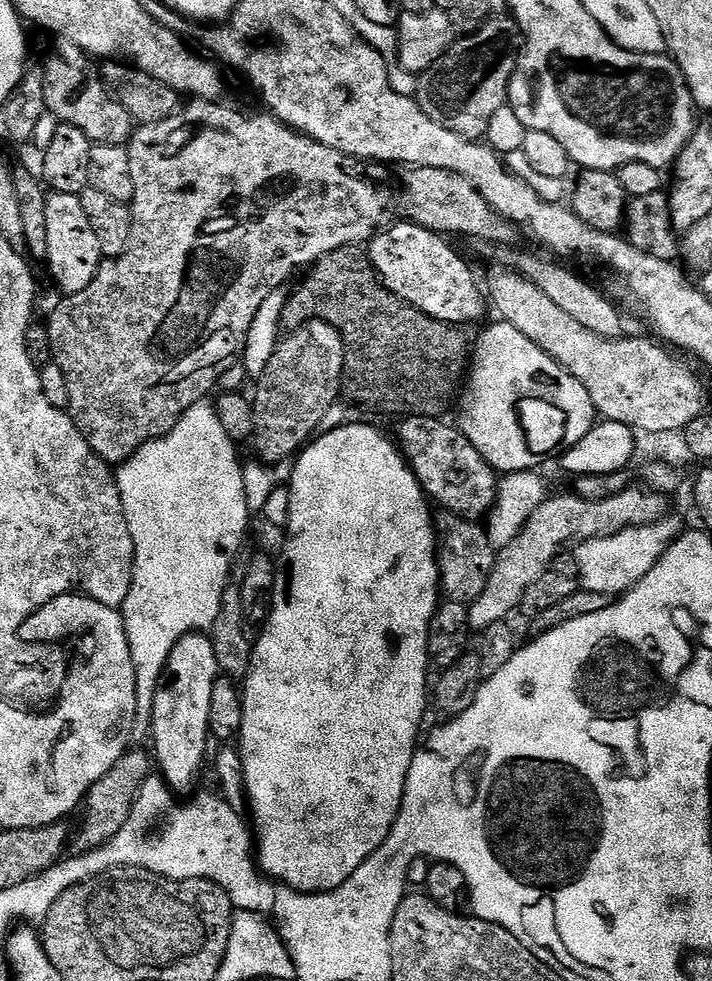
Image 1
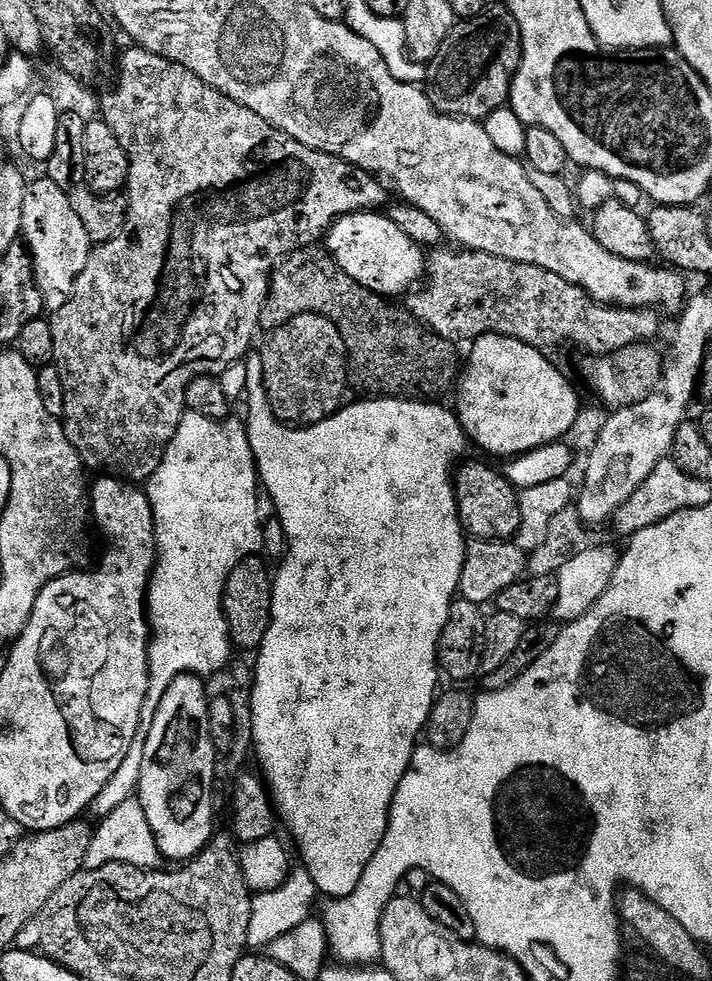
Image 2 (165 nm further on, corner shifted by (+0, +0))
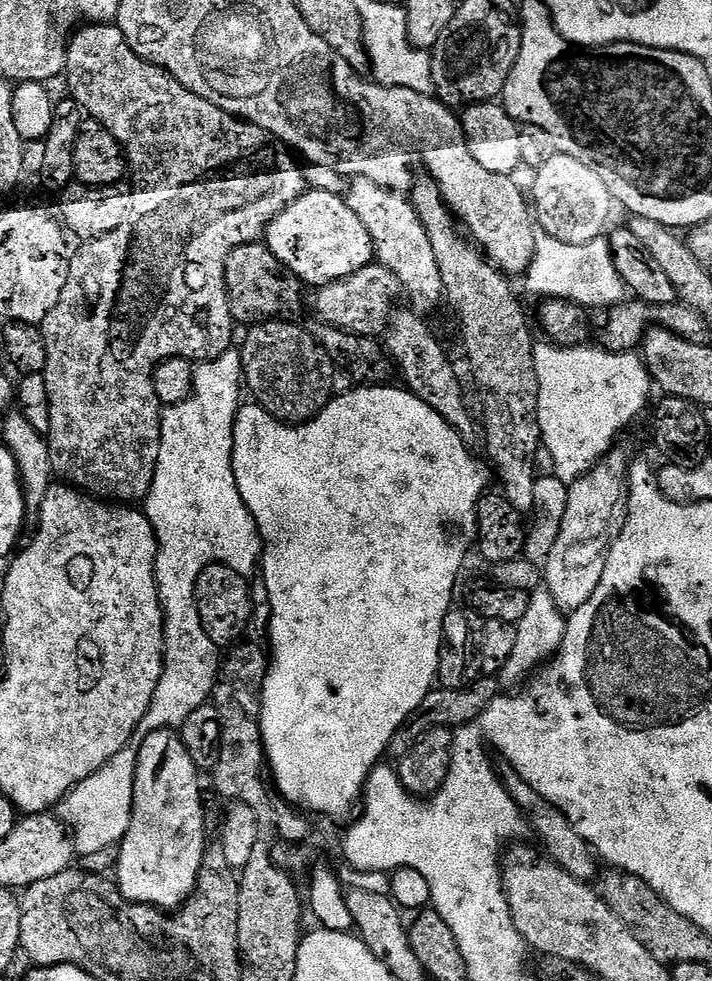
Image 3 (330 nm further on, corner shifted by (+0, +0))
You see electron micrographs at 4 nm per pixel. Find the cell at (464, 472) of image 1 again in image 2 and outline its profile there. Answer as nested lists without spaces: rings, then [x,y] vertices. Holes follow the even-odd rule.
[[[472,460],[457,469],[454,478],[459,516],[465,533],[477,540],[506,540],[515,537],[522,522],[520,492],[503,471],[495,472],[488,464]]]

